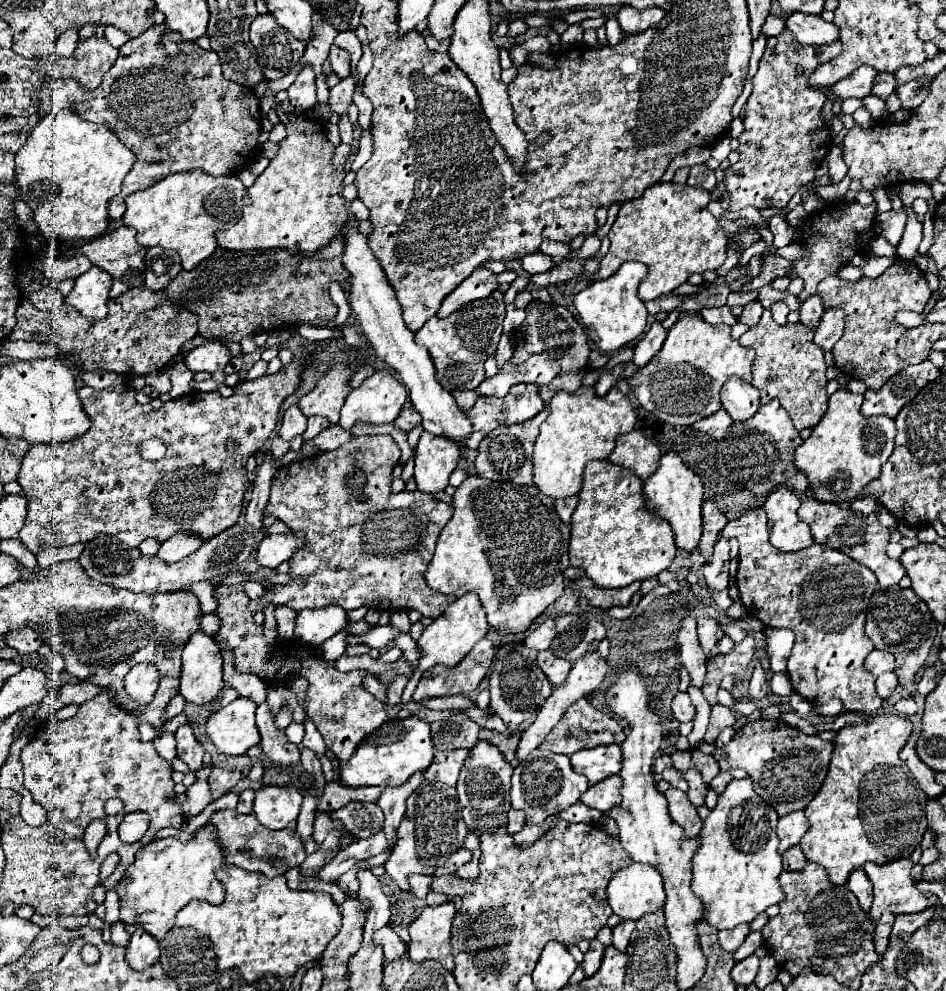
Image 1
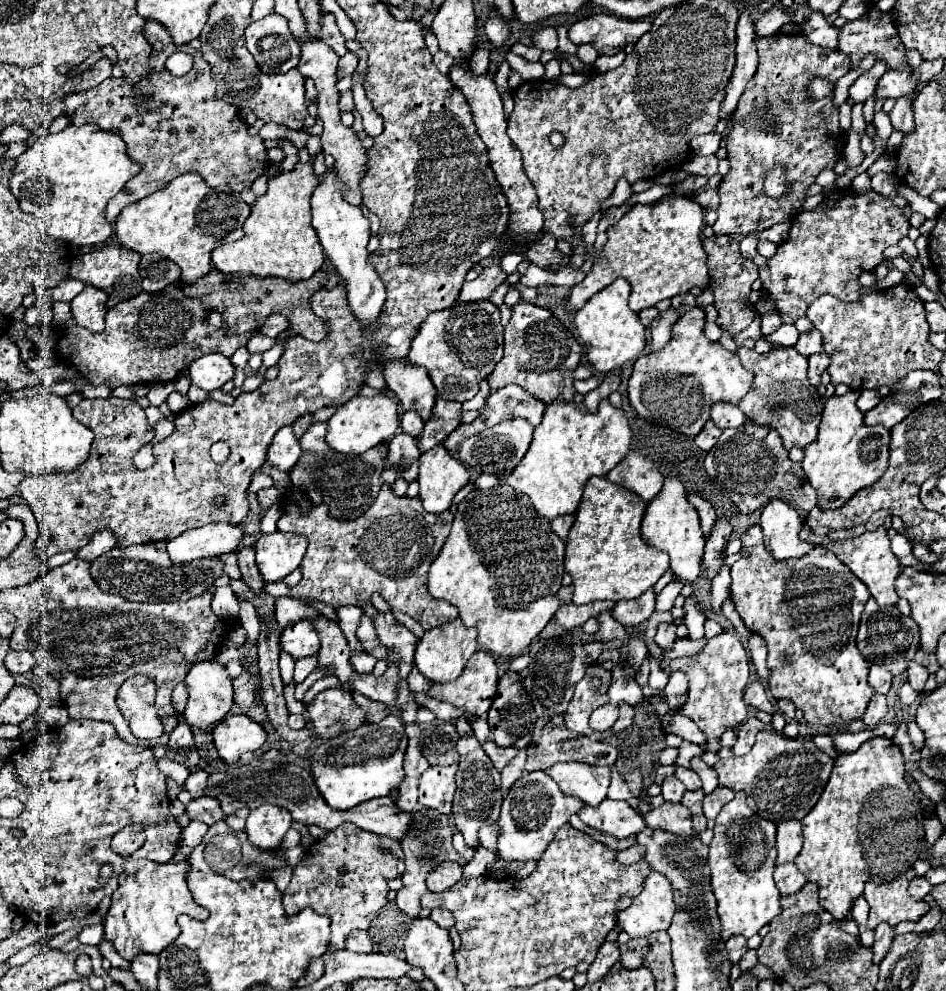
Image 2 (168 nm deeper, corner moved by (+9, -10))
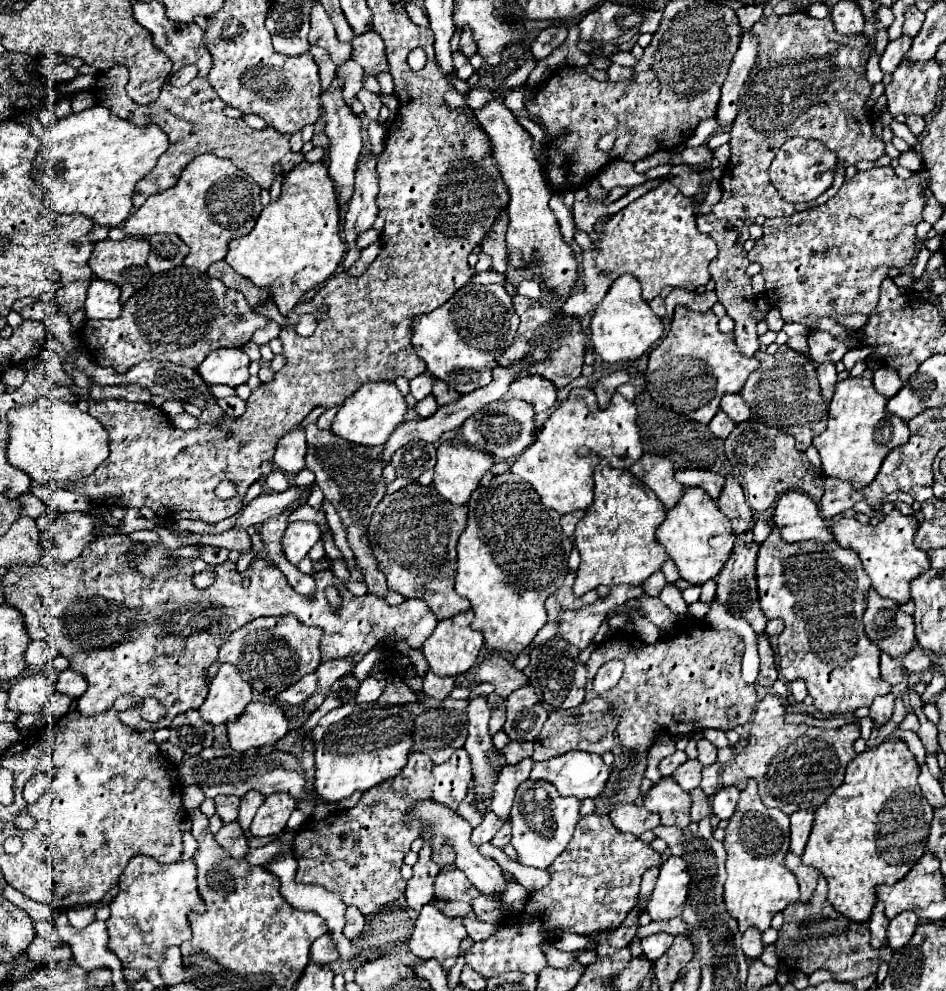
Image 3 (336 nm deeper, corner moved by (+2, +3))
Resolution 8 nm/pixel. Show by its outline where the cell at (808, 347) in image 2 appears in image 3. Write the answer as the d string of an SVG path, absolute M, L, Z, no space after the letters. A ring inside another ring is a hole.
M812 332L808 336L808 344L810 344L810 358L816 364L826 364L826 362L836 364L848 352L846 344L844 342L838 342L828 332Z

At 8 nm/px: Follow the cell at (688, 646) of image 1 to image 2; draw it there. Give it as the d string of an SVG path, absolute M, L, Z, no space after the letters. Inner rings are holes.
M659 623L657 627L657 637L655 637L657 645L661 649L673 649L675 641L677 641L677 631L673 623Z

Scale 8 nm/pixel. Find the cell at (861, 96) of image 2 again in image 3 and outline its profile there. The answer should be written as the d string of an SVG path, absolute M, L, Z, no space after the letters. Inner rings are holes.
M902 34L902 36L896 38L896 40L892 40L892 42L886 46L886 50L884 50L884 54L882 54L882 60L880 60L882 72L892 74L892 72L898 68L900 60L904 58L904 54L908 52L910 46L912 46L912 38L906 36L906 34Z

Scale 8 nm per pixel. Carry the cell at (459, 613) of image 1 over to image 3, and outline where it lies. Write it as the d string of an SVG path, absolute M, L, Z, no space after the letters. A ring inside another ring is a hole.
M472 610L468 612L460 612L452 618L440 620L438 626L434 628L434 632L430 634L430 638L424 642L422 652L426 656L426 662L430 664L430 670L438 676L460 676L466 674L478 660L478 654L484 646L484 638L482 632L474 630L472 624Z

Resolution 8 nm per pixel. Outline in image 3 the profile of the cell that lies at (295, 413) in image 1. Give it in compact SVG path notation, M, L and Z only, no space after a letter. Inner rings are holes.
M294 428L284 438L280 438L274 464L284 474L298 474L304 468L304 456L306 456L306 438L302 428Z

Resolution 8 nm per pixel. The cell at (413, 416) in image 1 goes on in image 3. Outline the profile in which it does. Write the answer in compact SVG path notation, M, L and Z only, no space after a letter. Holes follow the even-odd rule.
M430 394L430 396L426 396L424 400L420 400L420 402L416 404L414 412L416 412L420 418L426 418L426 416L432 416L432 414L436 412L436 408L438 408L438 404L436 404L434 396Z

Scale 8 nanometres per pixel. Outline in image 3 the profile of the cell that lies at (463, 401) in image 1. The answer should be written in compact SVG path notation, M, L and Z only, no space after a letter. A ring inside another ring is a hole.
M434 380L434 390L432 390L438 406L444 406L444 404L450 404L454 400L460 398L460 394L456 394L454 390L448 388L448 384L444 384L442 380Z

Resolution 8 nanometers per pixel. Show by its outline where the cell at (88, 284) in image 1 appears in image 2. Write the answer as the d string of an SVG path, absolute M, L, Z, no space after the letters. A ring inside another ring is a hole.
M85 285L85 289L73 299L71 313L77 325L89 331L105 329L105 313L107 313L107 295L101 289L93 289L93 285Z

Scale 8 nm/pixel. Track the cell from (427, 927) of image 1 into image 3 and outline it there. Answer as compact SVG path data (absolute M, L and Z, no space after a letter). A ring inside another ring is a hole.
M426 904L416 920L416 928L408 946L416 958L434 958L448 972L456 964L460 942L466 936L466 928L460 918L448 918L432 904Z

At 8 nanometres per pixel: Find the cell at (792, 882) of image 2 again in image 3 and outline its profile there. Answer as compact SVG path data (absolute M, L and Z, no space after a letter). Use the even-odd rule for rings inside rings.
M788 854L786 856L786 866L796 874L796 878L798 878L798 884L800 884L800 900L804 902L804 900L810 900L810 896L812 896L812 892L814 892L814 888L816 888L816 884L818 884L818 872L814 870L814 868L810 868L810 866L804 866L802 862L800 862L800 856L796 856L796 854Z

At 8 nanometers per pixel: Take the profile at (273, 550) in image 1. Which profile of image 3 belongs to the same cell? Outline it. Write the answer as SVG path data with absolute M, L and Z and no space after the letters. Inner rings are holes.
M292 522L292 524L288 524L286 534L282 538L286 558L292 564L298 564L320 538L322 538L322 530L314 522Z

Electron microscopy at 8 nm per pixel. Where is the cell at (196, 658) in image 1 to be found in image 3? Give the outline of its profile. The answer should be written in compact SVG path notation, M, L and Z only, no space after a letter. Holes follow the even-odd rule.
M222 664L216 678L210 682L210 692L200 706L200 716L214 726L238 720L244 708L252 702L252 686L248 686L232 664Z

